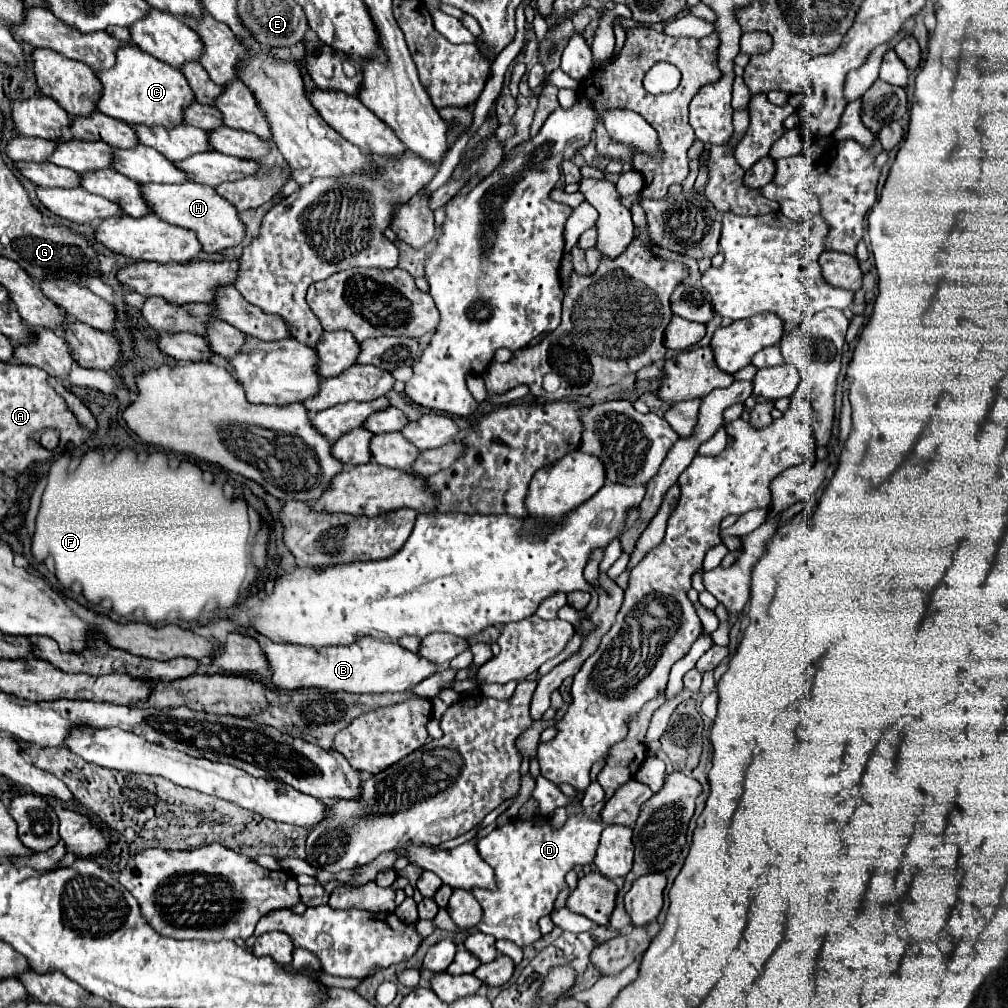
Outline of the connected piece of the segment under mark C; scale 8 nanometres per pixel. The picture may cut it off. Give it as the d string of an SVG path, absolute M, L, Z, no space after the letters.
M126 45L116 51L116 63L110 69L94 71L102 83L100 99L96 109L108 117L120 119L124 123L144 123L144 125L182 125L182 109L194 103L192 89L186 85L180 69L174 69L152 55L144 53L136 45Z

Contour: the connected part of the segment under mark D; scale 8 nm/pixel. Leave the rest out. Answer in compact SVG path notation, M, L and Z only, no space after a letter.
M536 813L530 819L516 817L478 839L478 855L494 869L496 889L472 889L484 909L476 931L494 939L514 941L518 947L536 943L542 937L538 919L552 913L558 893L568 887L564 881L566 873L576 865L592 863L604 827L602 821L590 819L586 813L572 813L560 829L554 829L550 817Z

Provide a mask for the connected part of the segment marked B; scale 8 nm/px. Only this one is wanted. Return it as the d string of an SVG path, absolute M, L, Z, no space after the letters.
M250 631L254 639L260 641L270 669L274 671L274 685L280 689L302 689L316 687L326 691L348 691L348 693L386 693L386 691L408 691L426 677L440 671L440 667L424 657L418 657L412 651L406 651L398 643L382 641L374 637L362 637L352 645L338 647L302 647L302 645L286 645L274 643L254 631Z

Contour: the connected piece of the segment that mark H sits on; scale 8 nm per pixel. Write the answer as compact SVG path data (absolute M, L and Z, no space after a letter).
M180 183L180 185L140 185L140 193L148 203L150 211L156 213L162 221L178 227L192 229L200 235L200 243L206 253L214 253L226 247L234 247L244 239L244 225L238 219L238 211L224 199L214 193L214 187Z

